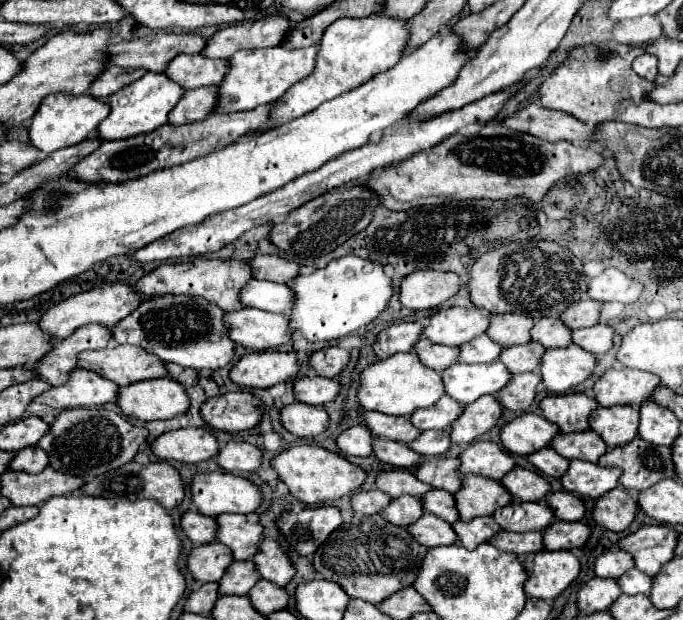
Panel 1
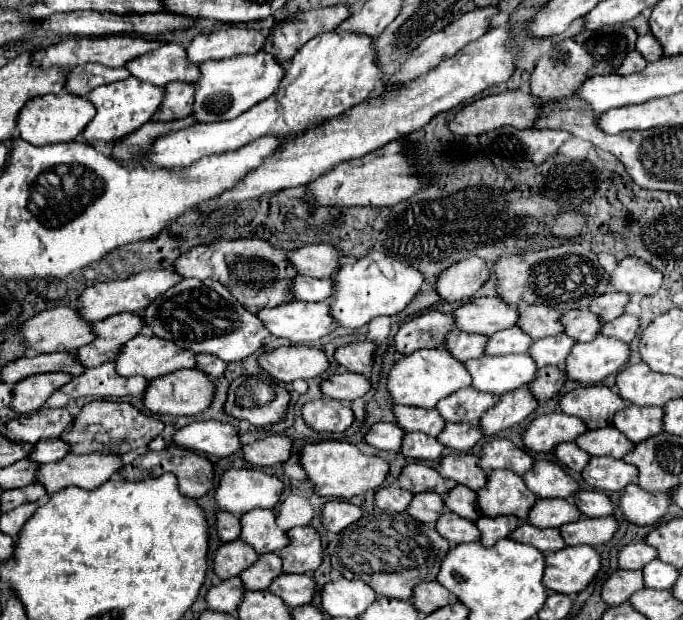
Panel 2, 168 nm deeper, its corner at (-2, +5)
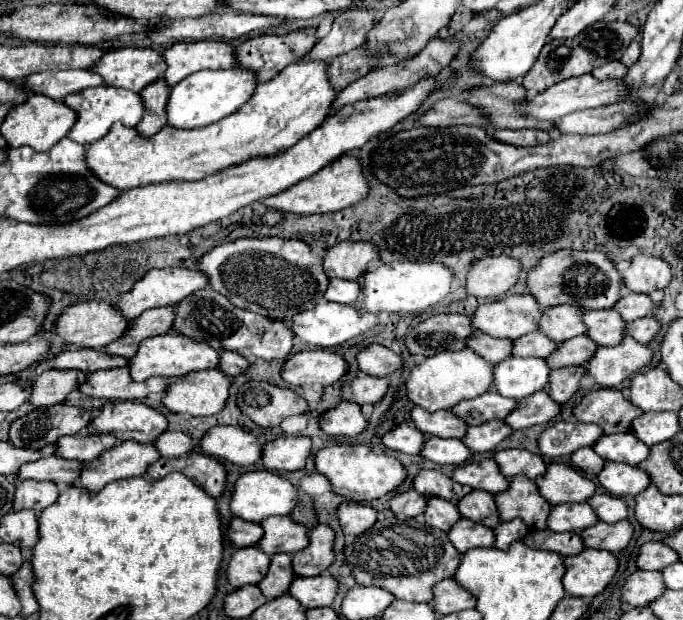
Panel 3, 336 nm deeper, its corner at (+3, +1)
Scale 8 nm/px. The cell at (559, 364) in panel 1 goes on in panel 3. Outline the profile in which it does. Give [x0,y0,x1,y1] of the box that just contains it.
[588,336,654,386]

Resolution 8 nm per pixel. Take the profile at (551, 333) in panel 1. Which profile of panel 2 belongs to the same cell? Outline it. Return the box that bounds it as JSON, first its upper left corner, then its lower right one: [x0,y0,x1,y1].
[561,310,601,342]

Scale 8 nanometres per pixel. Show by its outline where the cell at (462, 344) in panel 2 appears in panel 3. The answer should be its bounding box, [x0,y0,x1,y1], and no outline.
[468,330,512,364]

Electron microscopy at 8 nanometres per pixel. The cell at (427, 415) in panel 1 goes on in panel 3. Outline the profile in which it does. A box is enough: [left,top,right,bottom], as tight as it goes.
[452,390,516,426]

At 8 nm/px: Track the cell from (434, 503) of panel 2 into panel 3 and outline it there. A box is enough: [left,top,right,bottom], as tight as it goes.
[424,498,462,532]

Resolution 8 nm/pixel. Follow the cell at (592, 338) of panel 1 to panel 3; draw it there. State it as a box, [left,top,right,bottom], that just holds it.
[626,316,662,344]

